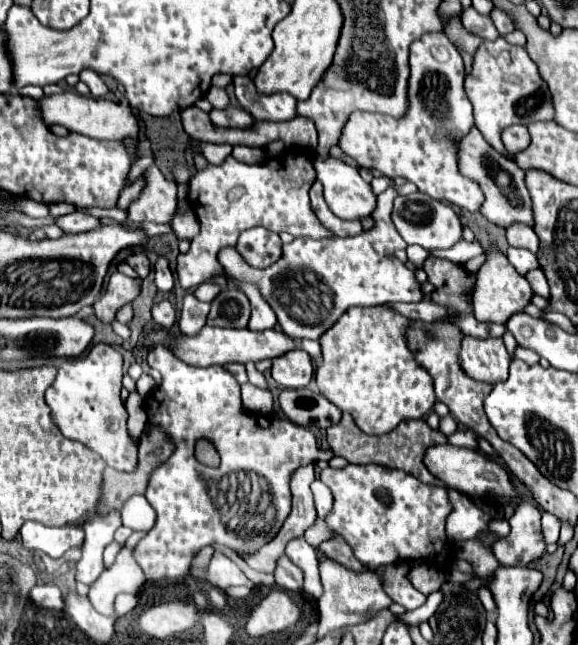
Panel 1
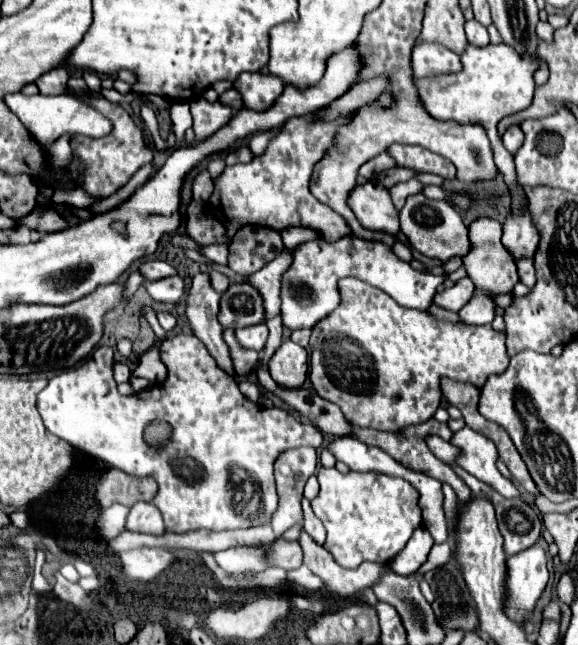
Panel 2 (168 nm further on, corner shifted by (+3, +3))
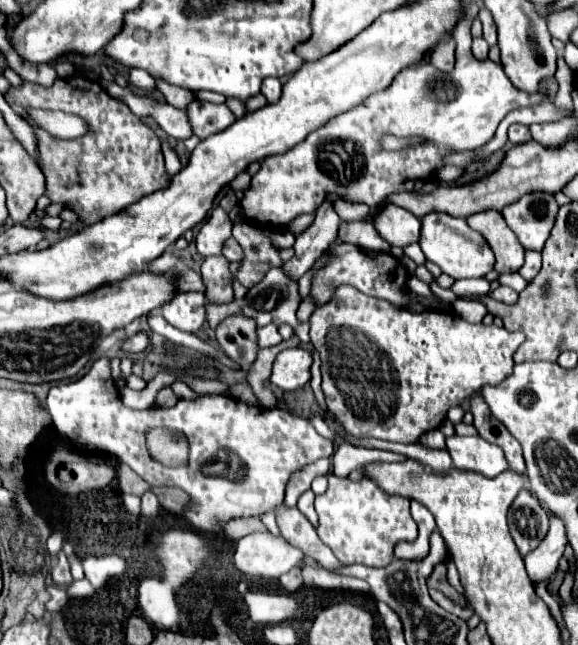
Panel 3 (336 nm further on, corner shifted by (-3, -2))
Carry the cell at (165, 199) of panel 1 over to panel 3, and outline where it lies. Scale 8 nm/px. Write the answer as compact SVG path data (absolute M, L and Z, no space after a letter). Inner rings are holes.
M58 77L50 87L24 81L20 87L10 87L4 99L34 129L38 163L46 177L44 195L52 203L62 203L66 209L74 211L82 225L92 225L104 217L120 213L134 201L142 199L142 195L150 195L170 185L170 175L164 167L164 155L156 133L134 117L122 101L110 97L96 81ZM28 109L62 109L78 115L90 125L90 133L78 139L50 137L50 133L34 125Z

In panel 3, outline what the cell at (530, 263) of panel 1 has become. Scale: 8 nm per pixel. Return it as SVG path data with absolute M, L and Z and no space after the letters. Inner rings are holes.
M526 193L502 209L508 227L516 233L522 247L536 251L542 251L550 237L556 213L558 203L552 193Z

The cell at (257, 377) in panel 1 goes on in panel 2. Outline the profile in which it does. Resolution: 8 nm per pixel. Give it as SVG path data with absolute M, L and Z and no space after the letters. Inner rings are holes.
M224 330L224 340L226 340L228 348L230 348L236 374L238 376L248 376L256 368L256 364L258 364L258 352L240 348L240 344L238 344L238 340L234 336L234 330Z

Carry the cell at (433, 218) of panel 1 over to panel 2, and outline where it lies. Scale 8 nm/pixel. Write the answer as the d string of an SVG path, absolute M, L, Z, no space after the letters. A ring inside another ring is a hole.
M424 194L408 196L400 210L400 232L408 238L410 246L424 256L440 258L442 262L450 260L452 256L464 256L470 250L468 228L462 222L460 212L448 204L446 200L432 200Z

